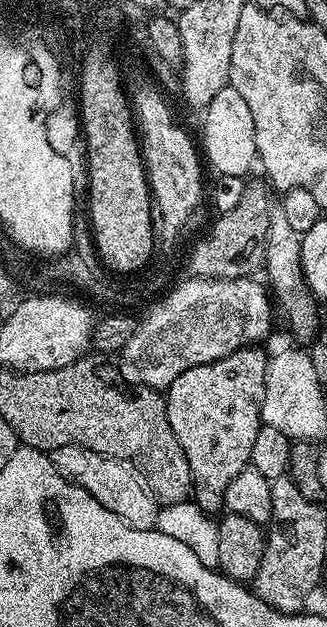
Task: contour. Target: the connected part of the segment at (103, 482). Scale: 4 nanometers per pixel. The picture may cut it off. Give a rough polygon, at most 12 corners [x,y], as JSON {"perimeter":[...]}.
{"perimeter":[[78,445],[50,452],[63,479],[126,525],[155,528],[158,500],[135,470]]}

